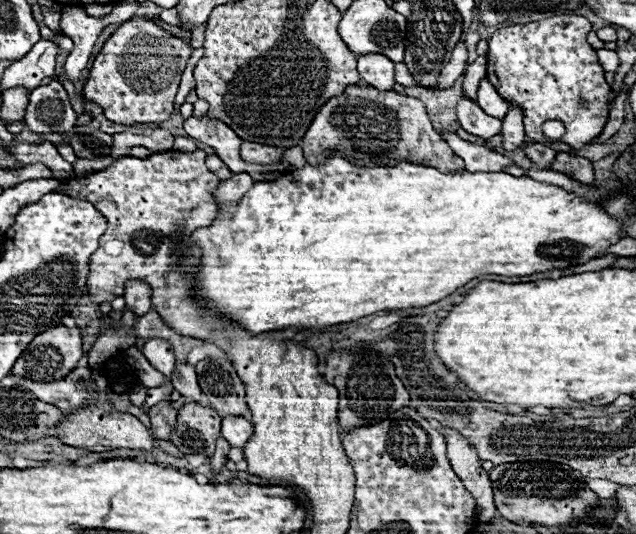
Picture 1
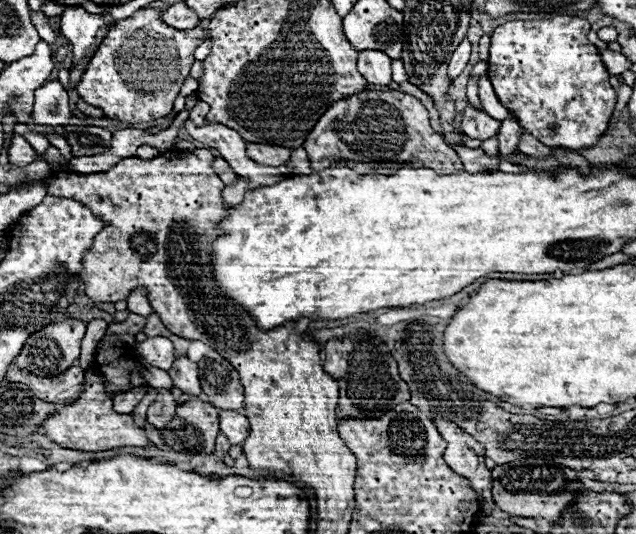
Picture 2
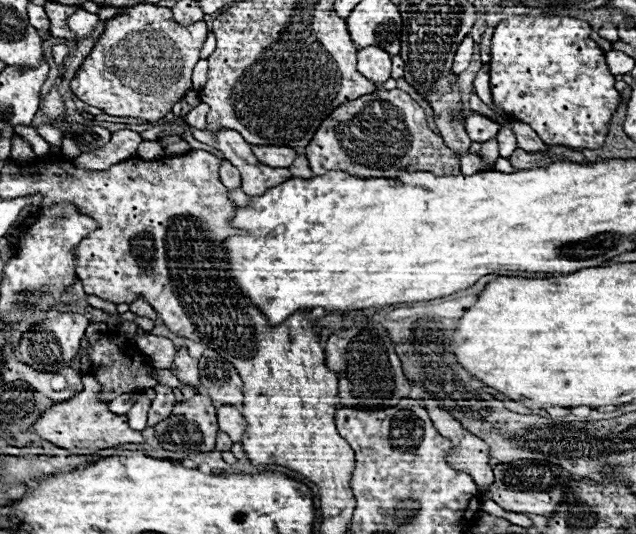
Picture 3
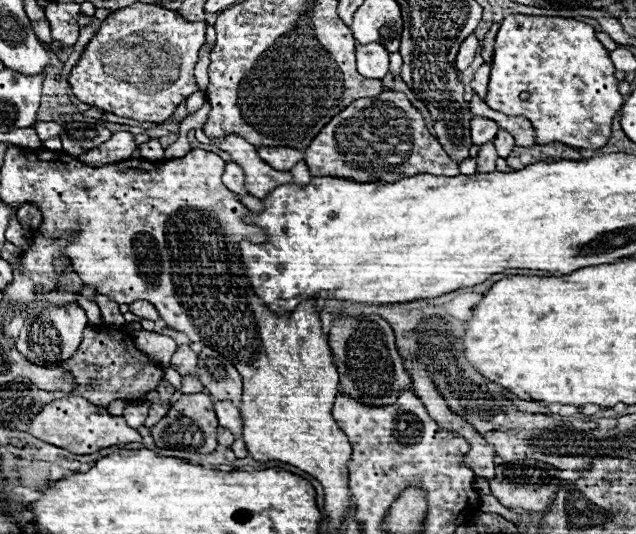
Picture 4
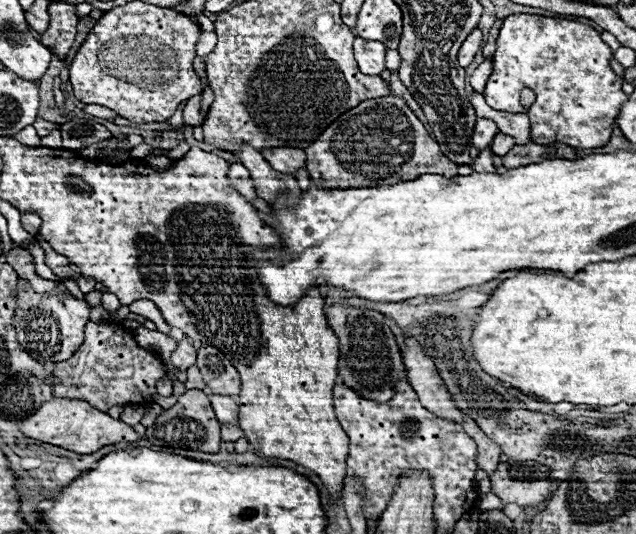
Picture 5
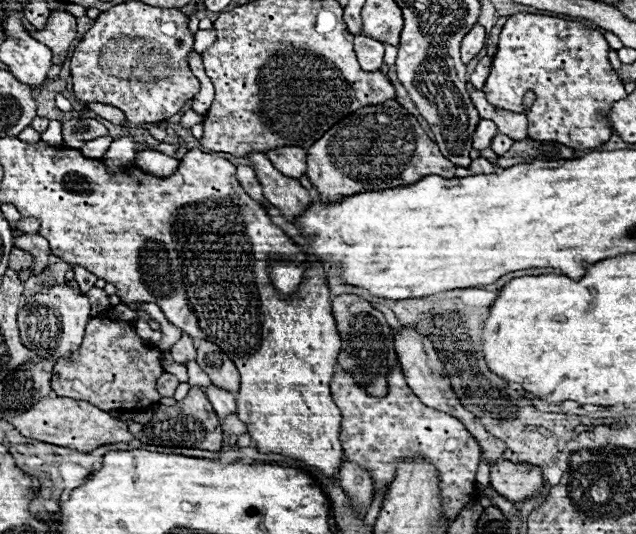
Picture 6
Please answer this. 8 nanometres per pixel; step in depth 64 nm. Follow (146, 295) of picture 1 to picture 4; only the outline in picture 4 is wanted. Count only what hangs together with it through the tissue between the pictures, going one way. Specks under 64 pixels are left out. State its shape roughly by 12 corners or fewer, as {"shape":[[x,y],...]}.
{"shape":[[144,300],[132,302],[130,312],[158,322],[158,310]]}

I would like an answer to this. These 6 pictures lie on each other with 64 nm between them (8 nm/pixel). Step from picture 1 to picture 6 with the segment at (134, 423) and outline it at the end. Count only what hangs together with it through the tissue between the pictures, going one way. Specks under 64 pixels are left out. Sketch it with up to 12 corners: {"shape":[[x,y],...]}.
{"shape":[[46,396],[2,412],[40,442],[92,452],[128,442],[126,422],[84,400]]}

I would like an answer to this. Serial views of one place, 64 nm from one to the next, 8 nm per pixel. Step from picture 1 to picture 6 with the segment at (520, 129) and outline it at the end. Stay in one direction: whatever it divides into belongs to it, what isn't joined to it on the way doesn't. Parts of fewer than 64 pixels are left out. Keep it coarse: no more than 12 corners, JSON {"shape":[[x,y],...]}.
{"shape":[[496,134],[490,148],[500,156],[508,152],[512,138]]}

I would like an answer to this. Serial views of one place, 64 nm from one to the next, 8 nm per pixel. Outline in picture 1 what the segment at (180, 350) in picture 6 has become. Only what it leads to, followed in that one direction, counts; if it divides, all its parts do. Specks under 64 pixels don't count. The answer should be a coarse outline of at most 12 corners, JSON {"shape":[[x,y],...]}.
{"shape":[[178,364],[172,386],[188,400],[202,392],[192,364]]}

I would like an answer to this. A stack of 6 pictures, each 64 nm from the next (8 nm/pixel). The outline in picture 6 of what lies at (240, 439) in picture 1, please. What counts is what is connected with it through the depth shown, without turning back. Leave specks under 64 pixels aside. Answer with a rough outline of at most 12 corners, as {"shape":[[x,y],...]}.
{"shape":[[206,386],[206,396],[216,414],[226,418],[236,412],[232,392]]}

